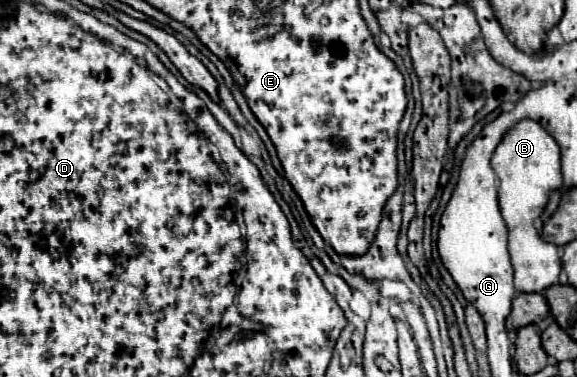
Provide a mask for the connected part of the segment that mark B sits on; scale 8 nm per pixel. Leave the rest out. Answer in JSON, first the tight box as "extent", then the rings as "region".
{"extent":[491,120,561,292],"region":[[[521,120],[497,146],[491,166],[499,176],[499,208],[509,228],[509,254],[515,270],[515,290],[543,292],[559,282],[561,272],[557,246],[541,240],[535,228],[535,222],[549,200],[549,192],[561,186],[559,146],[535,120]]]}

